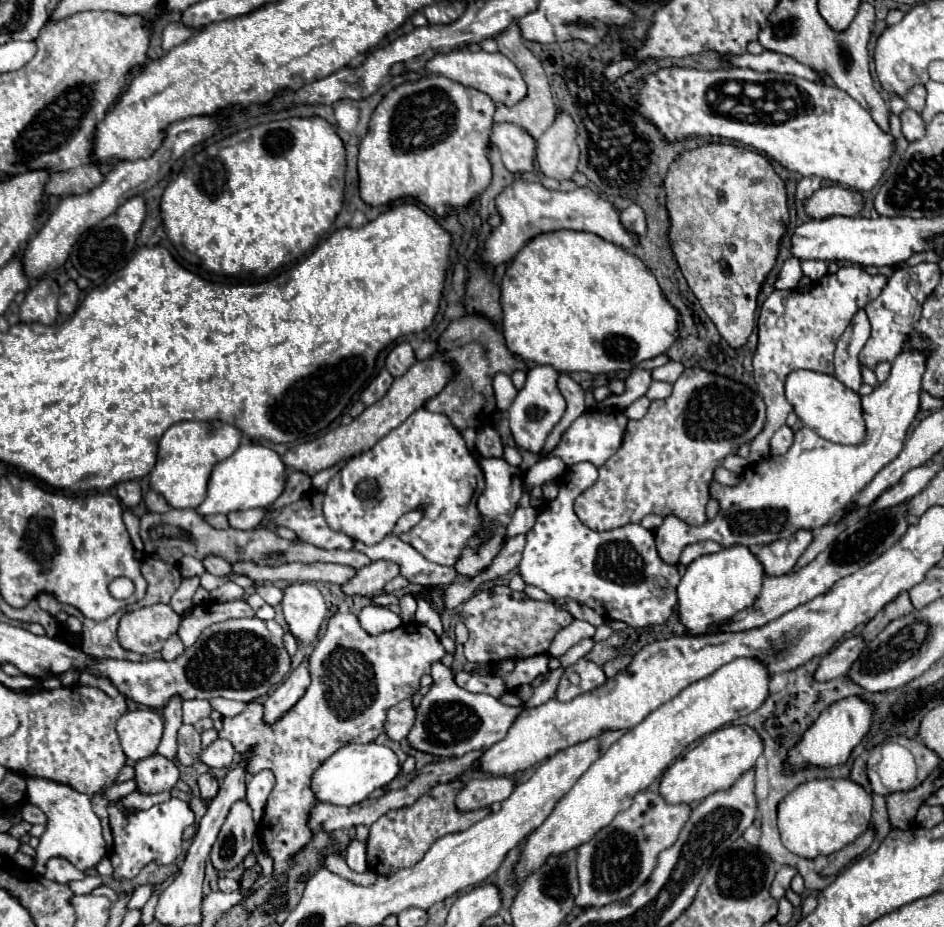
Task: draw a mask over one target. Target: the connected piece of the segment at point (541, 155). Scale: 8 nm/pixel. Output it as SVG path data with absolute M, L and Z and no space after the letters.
M560 112L556 122L540 136L540 150L536 156L544 176L552 176L556 180L572 178L580 154L576 130L572 116L568 112Z

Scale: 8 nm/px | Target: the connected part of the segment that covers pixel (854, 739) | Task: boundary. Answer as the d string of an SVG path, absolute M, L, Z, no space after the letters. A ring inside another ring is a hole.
M850 696L842 700L842 704L832 704L822 712L822 716L806 730L806 736L798 742L798 748L794 748L794 756L790 756L790 768L798 770L794 764L814 764L820 768L828 768L834 764L844 764L852 752L852 748L864 738L864 734L870 728L874 706L862 702L858 696Z

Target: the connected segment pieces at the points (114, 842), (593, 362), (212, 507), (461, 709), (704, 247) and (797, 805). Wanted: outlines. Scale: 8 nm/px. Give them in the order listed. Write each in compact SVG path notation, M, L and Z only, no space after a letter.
M104 794L92 796L92 808L102 820L104 840L108 846L108 856L114 866L114 878L134 878L148 862L172 864L182 854L182 832L186 826L194 824L194 812L190 806L178 798L170 798L164 804L156 804L150 810L134 812L126 816L116 804L110 804Z
M554 230L526 242L500 282L500 306L502 334L510 352L566 374L632 370L642 360L664 354L678 338L678 312L664 298L650 270L634 254L592 232Z
M246 444L240 446L230 458L218 462L208 480L208 492L204 502L196 508L200 516L210 514L230 514L234 510L250 510L250 508L268 508L284 490L286 482L286 466L282 458L262 446L262 444Z
M436 662L432 666L430 676L434 678L434 684L424 694L420 706L416 708L416 720L410 728L406 740L408 744L424 754L432 754L438 758L460 758L466 752L488 748L494 742L502 740L506 736L510 724L516 720L518 712L522 708L506 706L494 696L488 694L472 694L464 688L456 686L452 670L446 668L442 662Z
M706 144L684 152L670 166L664 188L672 222L670 242L682 274L708 318L716 324L720 336L730 344L730 348L742 348L754 328L758 290L766 274L772 270L778 254L778 242L784 236L790 220L784 182L776 176L766 156L754 150L742 150L732 144Z
M848 778L808 780L786 794L778 804L778 830L782 844L802 858L828 856L854 842L870 826L872 796Z

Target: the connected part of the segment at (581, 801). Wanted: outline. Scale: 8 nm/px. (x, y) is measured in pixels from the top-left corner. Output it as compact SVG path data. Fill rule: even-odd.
M736 658L656 708L638 726L614 742L608 752L602 754L582 774L574 788L556 804L554 812L544 820L544 824L526 838L522 858L516 866L516 878L522 880L534 872L534 868L538 868L546 856L556 856L558 852L568 852L570 848L578 848L580 844L588 842L594 832L602 830L618 812L626 810L632 796L646 790L688 744L760 708L768 696L768 682L770 672L762 660Z

